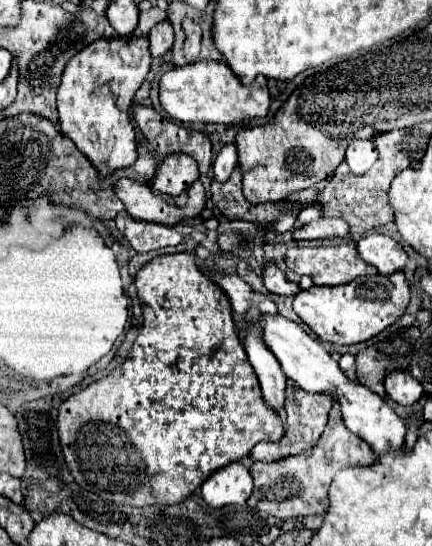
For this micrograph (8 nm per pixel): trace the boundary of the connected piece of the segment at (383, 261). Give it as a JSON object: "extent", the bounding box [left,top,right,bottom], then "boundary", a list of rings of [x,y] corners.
{"extent":[358,235,408,275],"boundary":[[[386,235],[362,237],[358,241],[358,253],[366,263],[374,265],[380,275],[390,275],[390,273],[402,271],[406,265],[406,259],[408,259],[402,245]]]}

